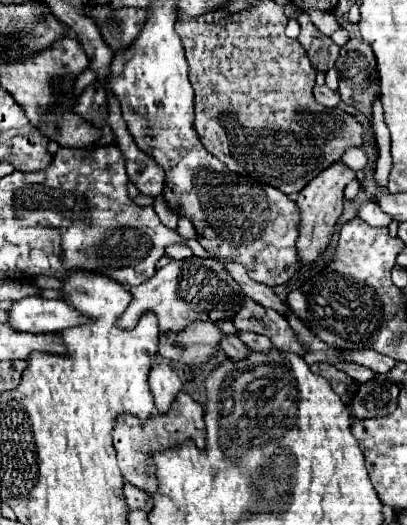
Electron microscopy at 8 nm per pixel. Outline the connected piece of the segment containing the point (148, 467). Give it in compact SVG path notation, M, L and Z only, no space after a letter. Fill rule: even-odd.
M186 392L178 394L178 398L172 404L168 414L152 416L150 420L144 420L144 426L142 426L140 418L126 416L114 428L114 448L118 452L118 466L120 466L124 480L134 484L136 488L144 490L146 494L156 492L156 464L154 464L152 456L156 452L164 452L174 446L182 446L188 440L192 440L200 450L204 450L204 444L206 444L204 408L198 402L194 402Z

